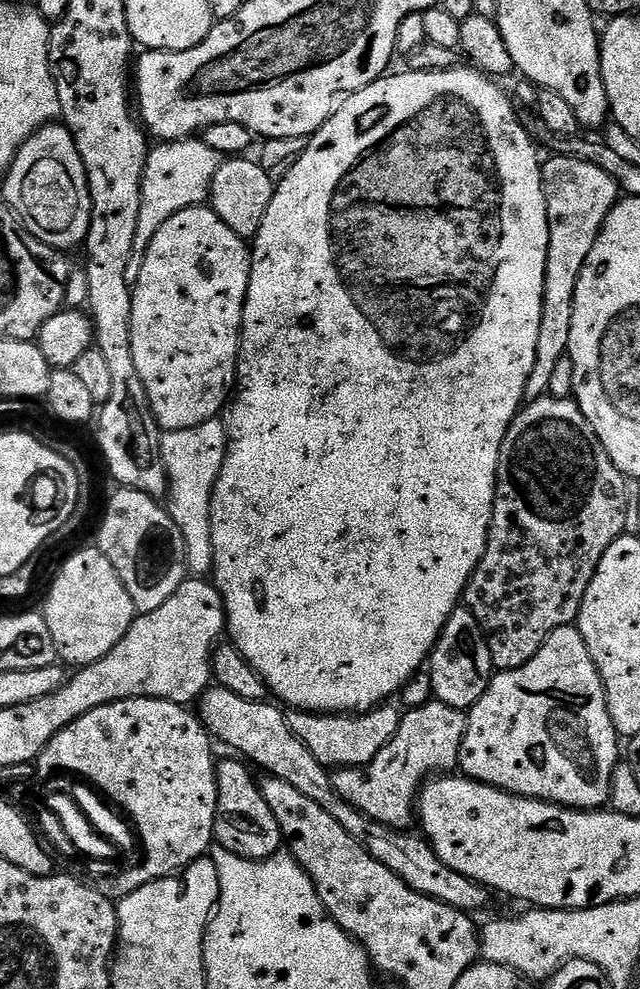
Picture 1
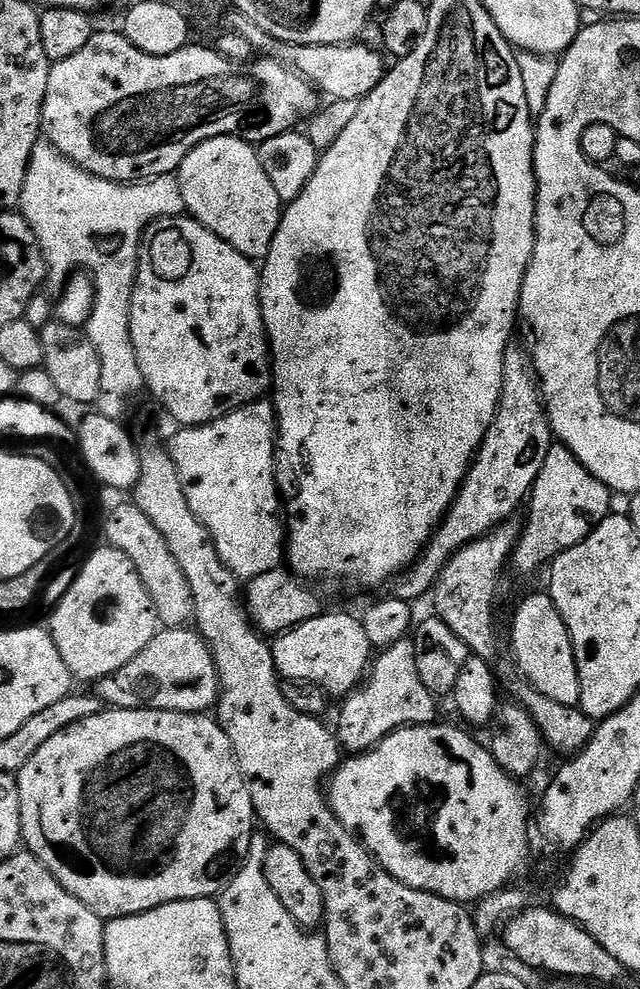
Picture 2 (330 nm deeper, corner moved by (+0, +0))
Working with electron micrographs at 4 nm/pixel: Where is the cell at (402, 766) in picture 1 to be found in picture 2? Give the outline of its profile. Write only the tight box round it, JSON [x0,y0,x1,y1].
[334,638,437,754]

